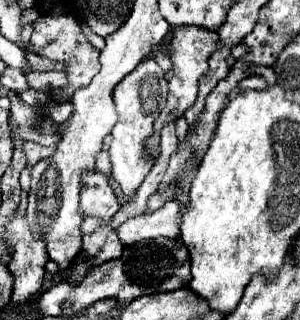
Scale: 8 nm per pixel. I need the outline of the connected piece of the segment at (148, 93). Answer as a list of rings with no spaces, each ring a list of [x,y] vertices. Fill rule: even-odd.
[[[144,58],[128,76],[124,76],[116,84],[112,92],[118,110],[118,122],[110,132],[112,142],[108,154],[112,162],[112,174],[116,176],[116,182],[120,184],[126,196],[134,196],[136,188],[142,184],[142,180],[146,178],[146,174],[154,164],[154,160],[148,158],[144,152],[144,142],[154,132],[152,124],[156,116],[160,116],[160,112],[164,110],[166,96],[168,96],[168,82],[164,80],[164,70],[152,58]]]

